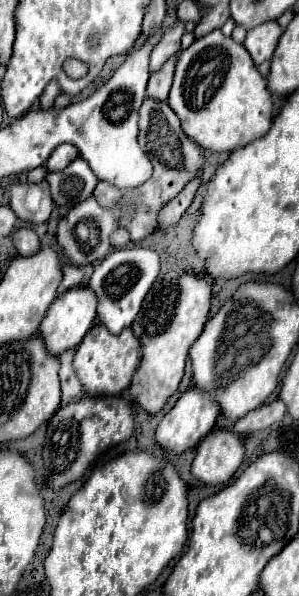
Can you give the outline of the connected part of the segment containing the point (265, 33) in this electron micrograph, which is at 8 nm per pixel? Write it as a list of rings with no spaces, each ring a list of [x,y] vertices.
[[[265,21],[265,23],[253,27],[247,33],[247,39],[245,39],[243,45],[251,53],[251,59],[257,65],[263,63],[263,61],[267,61],[267,59],[271,59],[281,33],[283,33],[283,29],[279,27],[277,21]]]

